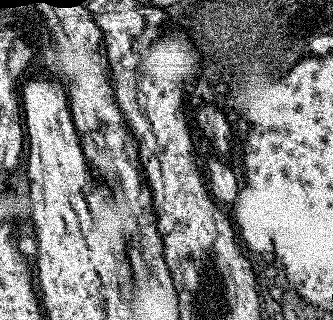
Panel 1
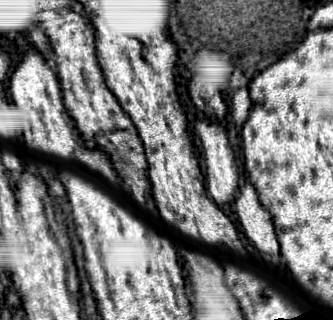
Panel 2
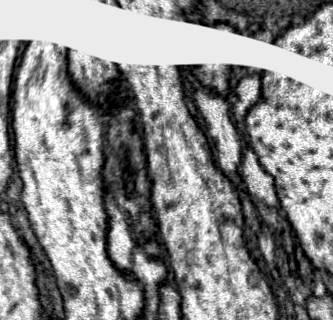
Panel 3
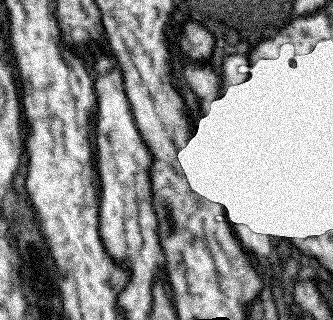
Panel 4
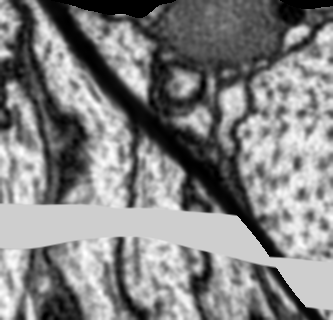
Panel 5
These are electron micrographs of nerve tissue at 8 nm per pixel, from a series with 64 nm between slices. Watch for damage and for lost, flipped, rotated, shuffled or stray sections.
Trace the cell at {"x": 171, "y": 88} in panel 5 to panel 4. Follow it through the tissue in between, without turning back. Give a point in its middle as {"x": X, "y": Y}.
{"x": 197, "y": 43}

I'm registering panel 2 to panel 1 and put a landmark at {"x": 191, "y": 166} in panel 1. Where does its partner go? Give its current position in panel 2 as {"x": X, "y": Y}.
{"x": 191, "y": 157}

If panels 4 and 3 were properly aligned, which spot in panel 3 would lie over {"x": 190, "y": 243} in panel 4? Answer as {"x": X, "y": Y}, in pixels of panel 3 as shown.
{"x": 199, "y": 269}

